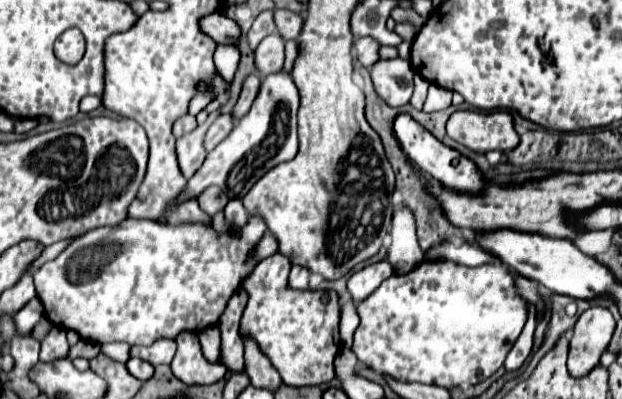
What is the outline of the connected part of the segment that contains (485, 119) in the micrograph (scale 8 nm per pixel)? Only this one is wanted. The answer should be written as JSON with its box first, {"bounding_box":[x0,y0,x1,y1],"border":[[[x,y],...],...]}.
{"bounding_box":[447,111,519,153],"border":[[[455,111],[447,121],[447,135],[455,139],[457,143],[469,147],[477,153],[487,153],[491,149],[497,151],[511,151],[519,145],[519,135],[513,127],[513,117],[507,111],[493,111],[493,113],[481,113],[481,111]]]}

